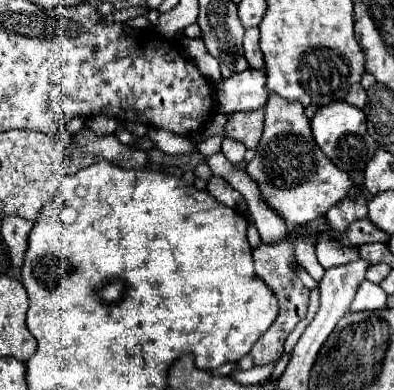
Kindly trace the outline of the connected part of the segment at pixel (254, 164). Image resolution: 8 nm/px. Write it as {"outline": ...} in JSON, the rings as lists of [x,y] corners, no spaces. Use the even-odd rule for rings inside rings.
{"outline":[[[271,95],[265,113],[265,131],[253,161],[247,165],[247,173],[259,183],[263,199],[283,215],[287,225],[301,225],[323,217],[327,209],[343,199],[349,187],[353,187],[349,175],[337,169],[317,147],[301,103],[289,103]]]}

